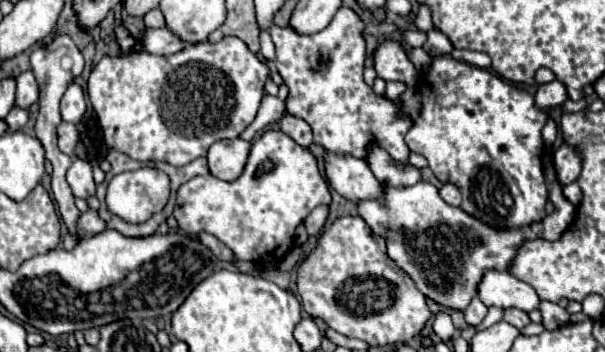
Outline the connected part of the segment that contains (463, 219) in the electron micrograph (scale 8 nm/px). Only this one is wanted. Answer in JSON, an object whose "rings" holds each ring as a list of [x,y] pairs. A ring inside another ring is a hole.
{"rings":[[[550,156],[544,158],[544,172],[554,212],[542,222],[534,222],[534,226],[522,226],[522,230],[496,230],[494,226],[478,222],[478,218],[466,214],[464,210],[458,212],[456,206],[450,206],[440,198],[438,188],[430,182],[418,182],[406,188],[384,186],[382,196],[360,200],[356,208],[358,216],[372,228],[372,232],[386,240],[388,258],[412,278],[416,288],[426,298],[434,300],[442,308],[466,310],[470,300],[478,294],[478,282],[486,270],[494,268],[508,272],[510,262],[514,260],[514,254],[518,254],[524,240],[542,238],[554,242],[572,224],[576,208],[562,196],[562,186],[556,180]],[[476,252],[486,252],[490,258],[486,268],[480,262],[484,260],[484,254]]]}

